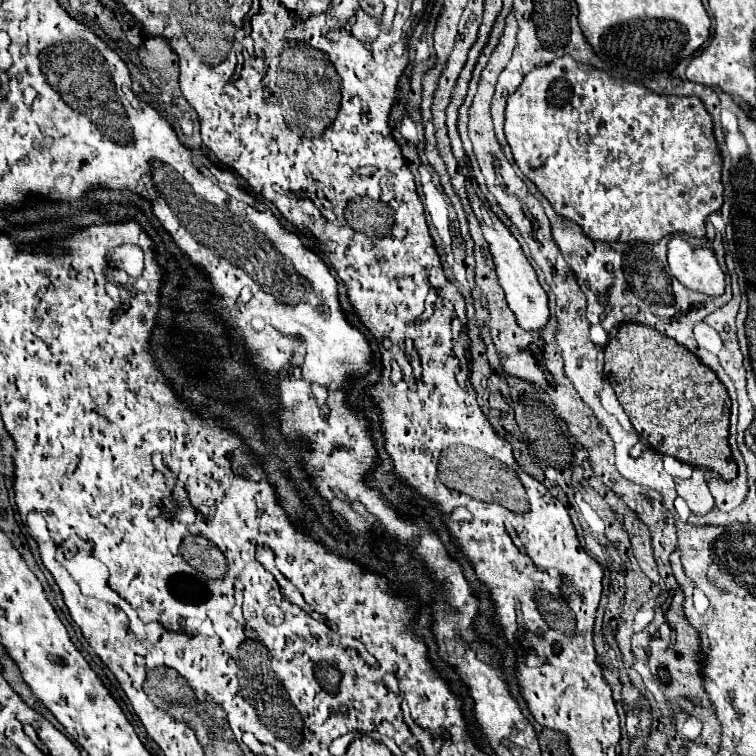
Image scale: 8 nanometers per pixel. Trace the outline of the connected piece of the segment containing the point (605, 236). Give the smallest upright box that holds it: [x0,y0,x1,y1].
[506,55,724,243]

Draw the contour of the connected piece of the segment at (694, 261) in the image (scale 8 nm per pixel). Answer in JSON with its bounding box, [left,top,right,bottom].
[668,237,724,297]

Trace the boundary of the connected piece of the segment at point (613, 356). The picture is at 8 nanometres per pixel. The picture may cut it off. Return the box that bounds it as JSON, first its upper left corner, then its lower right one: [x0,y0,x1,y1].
[604,325,738,479]

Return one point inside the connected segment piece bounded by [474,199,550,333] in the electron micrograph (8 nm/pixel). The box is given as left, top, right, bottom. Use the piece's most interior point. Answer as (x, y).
(529, 303)

